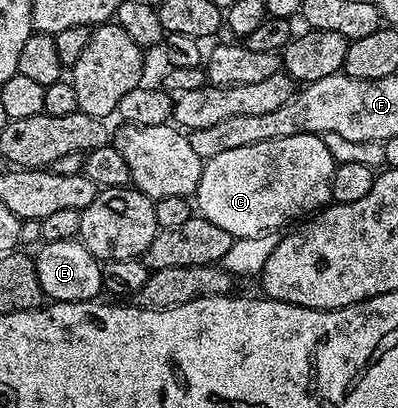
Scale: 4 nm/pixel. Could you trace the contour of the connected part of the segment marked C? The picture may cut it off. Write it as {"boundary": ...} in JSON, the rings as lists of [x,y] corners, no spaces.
{"boundary":[[[297,133],[284,139],[248,143],[248,147],[236,147],[232,151],[224,151],[221,155],[212,155],[205,158],[202,166],[196,194],[197,212],[204,219],[208,219],[208,223],[216,223],[216,227],[228,231],[228,235],[235,239],[285,230],[289,221],[313,215],[331,204],[330,184],[335,164],[331,151],[328,151],[321,136],[316,133]]]}

